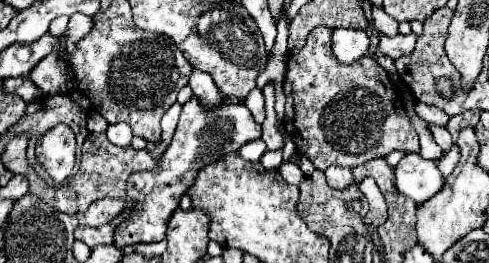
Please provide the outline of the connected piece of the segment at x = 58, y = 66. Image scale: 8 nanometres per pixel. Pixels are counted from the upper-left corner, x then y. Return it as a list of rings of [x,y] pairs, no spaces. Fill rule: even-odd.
[[[51,53],[39,61],[39,65],[35,65],[29,75],[43,95],[51,97],[67,91],[67,63],[57,53]]]

